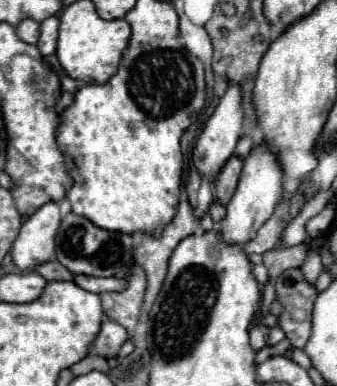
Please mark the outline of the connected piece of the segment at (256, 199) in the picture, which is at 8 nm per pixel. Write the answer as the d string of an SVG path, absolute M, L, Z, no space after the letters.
M263 142L257 144L245 158L243 158L243 172L237 184L237 190L227 204L227 216L221 222L221 234L225 242L231 244L245 244L251 238L255 238L259 226L267 222L267 218L273 214L277 202L283 196L283 170L277 160L277 154L273 154Z

